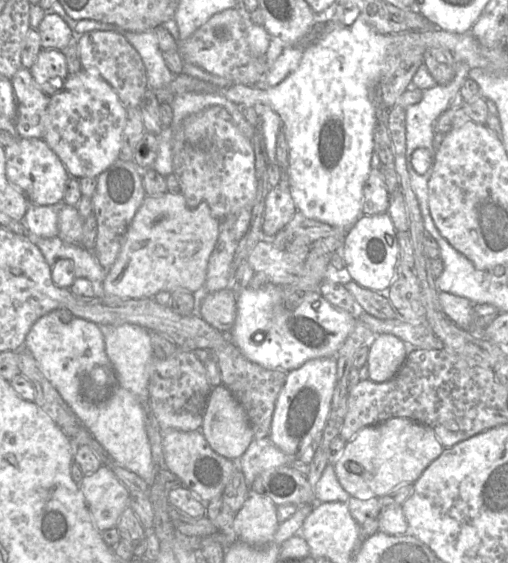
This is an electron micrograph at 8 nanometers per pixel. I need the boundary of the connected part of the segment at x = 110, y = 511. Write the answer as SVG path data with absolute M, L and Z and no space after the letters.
M102 465L95 473L85 475L80 490L97 528L116 527L129 504L130 491L112 470Z

